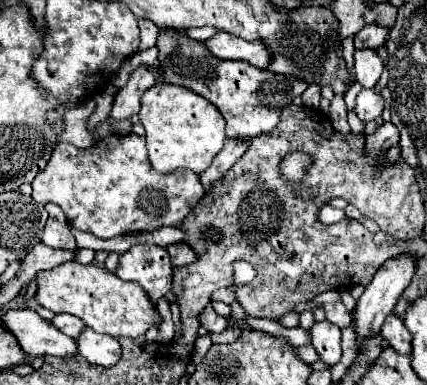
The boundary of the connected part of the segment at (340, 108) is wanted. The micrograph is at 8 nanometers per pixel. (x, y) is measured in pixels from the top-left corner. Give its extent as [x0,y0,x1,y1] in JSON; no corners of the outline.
[329,95,349,133]

